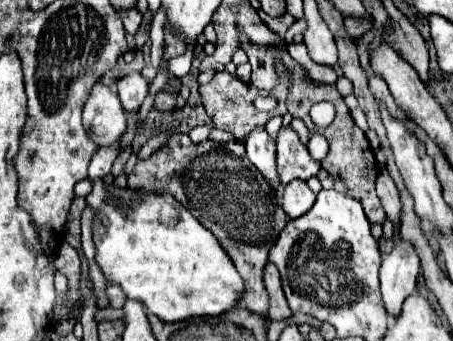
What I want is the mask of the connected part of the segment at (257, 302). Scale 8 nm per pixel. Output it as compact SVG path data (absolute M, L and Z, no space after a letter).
M181 133L171 135L167 145L155 151L147 161L139 161L129 175L127 183L133 191L143 193L167 193L175 197L191 215L205 225L223 245L239 275L245 281L243 305L259 315L267 315L269 297L263 285L263 269L271 245L275 245L279 233L287 225L285 211L277 205L275 189L269 181L251 165L245 155L243 143L217 143L205 141L197 147L187 147L185 161L181 163Z

